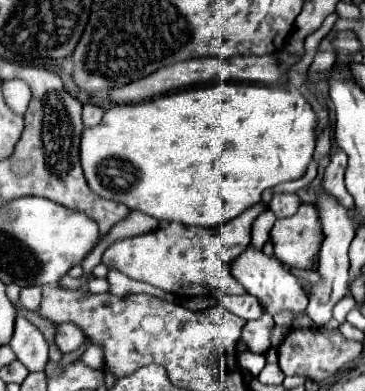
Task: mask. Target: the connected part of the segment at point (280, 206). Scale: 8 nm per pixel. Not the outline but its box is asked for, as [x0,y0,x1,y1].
[269,193,301,219]

